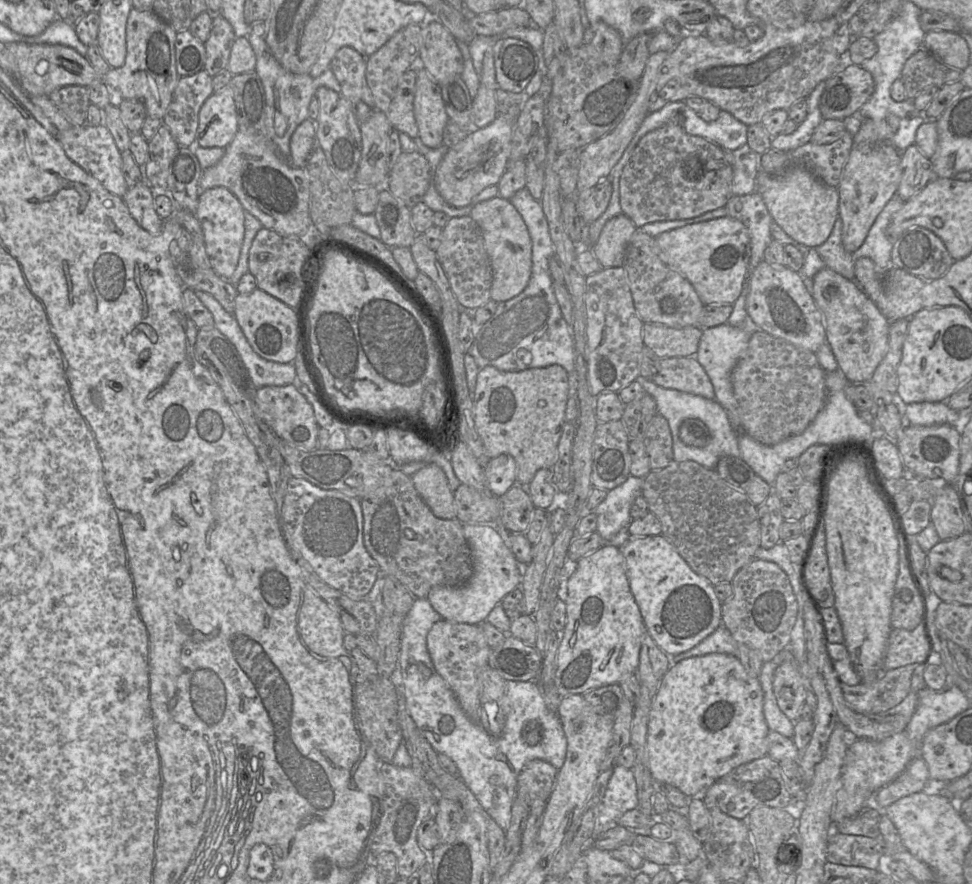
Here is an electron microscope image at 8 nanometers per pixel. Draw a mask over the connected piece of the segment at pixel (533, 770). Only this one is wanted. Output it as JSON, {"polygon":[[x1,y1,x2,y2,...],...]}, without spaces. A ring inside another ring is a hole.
{"polygon":[[544,760,528,762,517,777,517,798,522,798,530,807,535,800,547,801,558,771]]}

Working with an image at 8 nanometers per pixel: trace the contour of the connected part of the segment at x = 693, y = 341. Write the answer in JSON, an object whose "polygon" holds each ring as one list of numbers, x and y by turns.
{"polygon":[[644,323,643,343,660,359,695,357,702,329,699,326,672,328,659,323]]}

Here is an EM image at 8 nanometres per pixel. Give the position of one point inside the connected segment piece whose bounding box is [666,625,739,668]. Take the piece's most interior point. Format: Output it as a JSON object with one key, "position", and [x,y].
{"position":[720,641]}

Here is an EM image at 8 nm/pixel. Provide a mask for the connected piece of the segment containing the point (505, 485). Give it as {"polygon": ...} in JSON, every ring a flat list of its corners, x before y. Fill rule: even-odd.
{"polygon":[[501,454,488,461,484,474,492,494,501,497,516,482,516,461,510,454]]}

